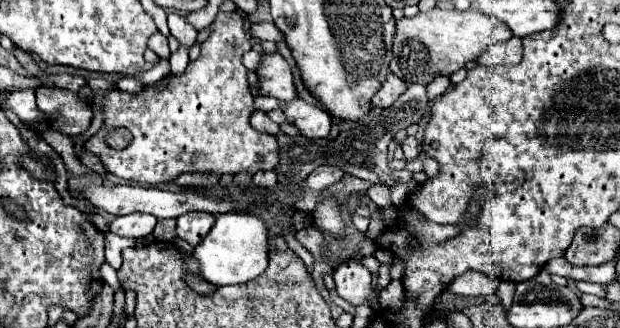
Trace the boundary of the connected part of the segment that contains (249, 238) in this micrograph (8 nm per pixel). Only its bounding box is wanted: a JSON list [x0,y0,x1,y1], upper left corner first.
[194,213,268,285]

